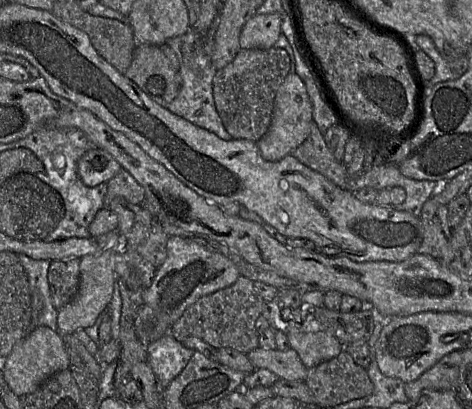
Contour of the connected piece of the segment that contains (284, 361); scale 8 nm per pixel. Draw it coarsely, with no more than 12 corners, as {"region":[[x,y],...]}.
{"region":[[293,349],[246,354],[280,380],[305,381],[308,368]]}

